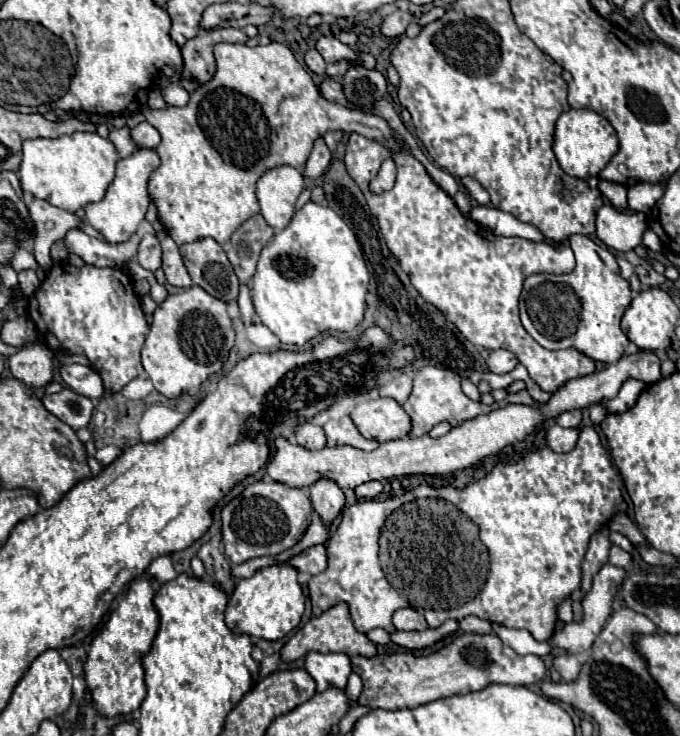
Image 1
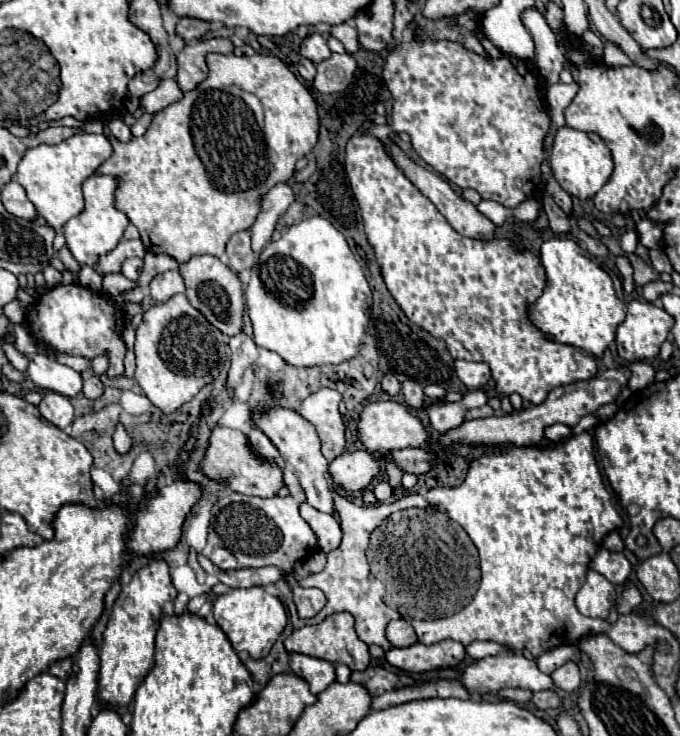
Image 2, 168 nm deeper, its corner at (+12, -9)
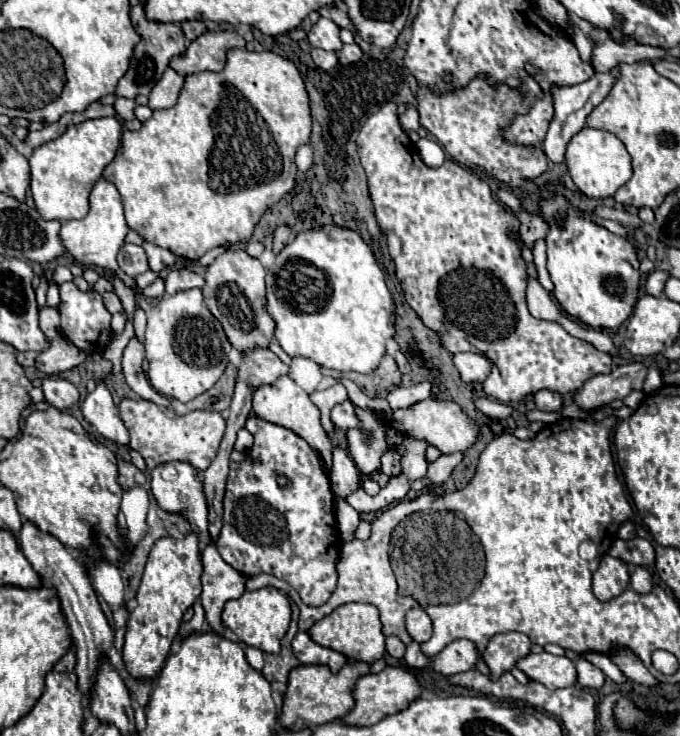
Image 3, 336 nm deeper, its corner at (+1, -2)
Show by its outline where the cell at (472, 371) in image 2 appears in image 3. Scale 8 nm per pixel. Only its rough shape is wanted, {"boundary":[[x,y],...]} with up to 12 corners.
{"boundary":[[479,352],[455,354],[467,384],[485,382],[491,362]]}

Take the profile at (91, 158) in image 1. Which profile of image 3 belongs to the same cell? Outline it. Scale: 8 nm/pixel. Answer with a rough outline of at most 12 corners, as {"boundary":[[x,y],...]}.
{"boundary":[[117,118],[69,126],[33,150],[31,194],[47,220],[87,216],[119,148]]}

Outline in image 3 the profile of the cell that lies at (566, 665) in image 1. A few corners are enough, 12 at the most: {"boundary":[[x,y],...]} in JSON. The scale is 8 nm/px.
{"boundary":[[579,660],[577,682],[583,688],[601,688],[605,674],[591,662]]}

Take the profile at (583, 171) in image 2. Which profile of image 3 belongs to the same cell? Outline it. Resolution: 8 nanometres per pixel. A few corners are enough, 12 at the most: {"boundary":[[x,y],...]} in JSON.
{"boundary":[[579,130],[565,164],[589,198],[613,196],[633,174],[623,142]]}

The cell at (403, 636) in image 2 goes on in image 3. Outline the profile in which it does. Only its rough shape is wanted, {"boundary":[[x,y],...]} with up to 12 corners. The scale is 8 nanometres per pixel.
{"boundary":[[423,608],[407,612],[407,632],[419,644],[431,638]]}

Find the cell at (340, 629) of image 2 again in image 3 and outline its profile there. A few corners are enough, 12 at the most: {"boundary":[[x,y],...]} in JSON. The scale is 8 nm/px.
{"boundary":[[343,604],[309,628],[315,644],[373,664],[385,654],[379,610]]}

